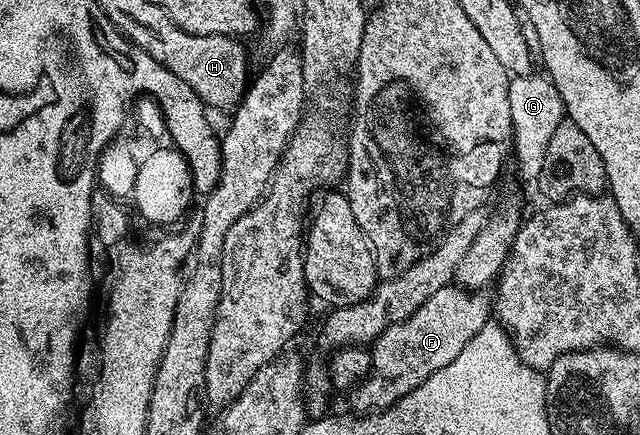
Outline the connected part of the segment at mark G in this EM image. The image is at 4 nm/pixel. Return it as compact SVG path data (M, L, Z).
M544 74L511 77L508 93L512 123L510 152L514 158L516 155L516 172L522 179L536 182L542 174L542 158L546 158L546 146L550 143L550 137L566 118L562 94L558 94L554 82Z

